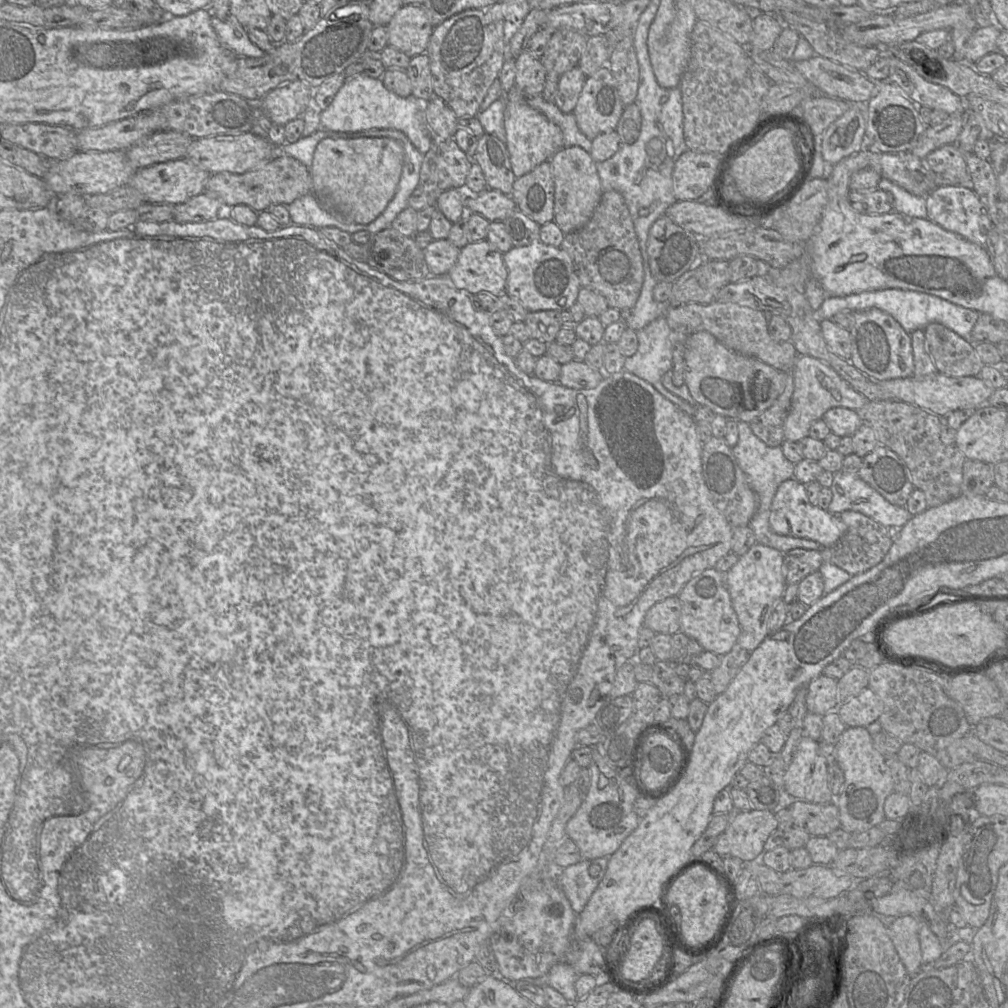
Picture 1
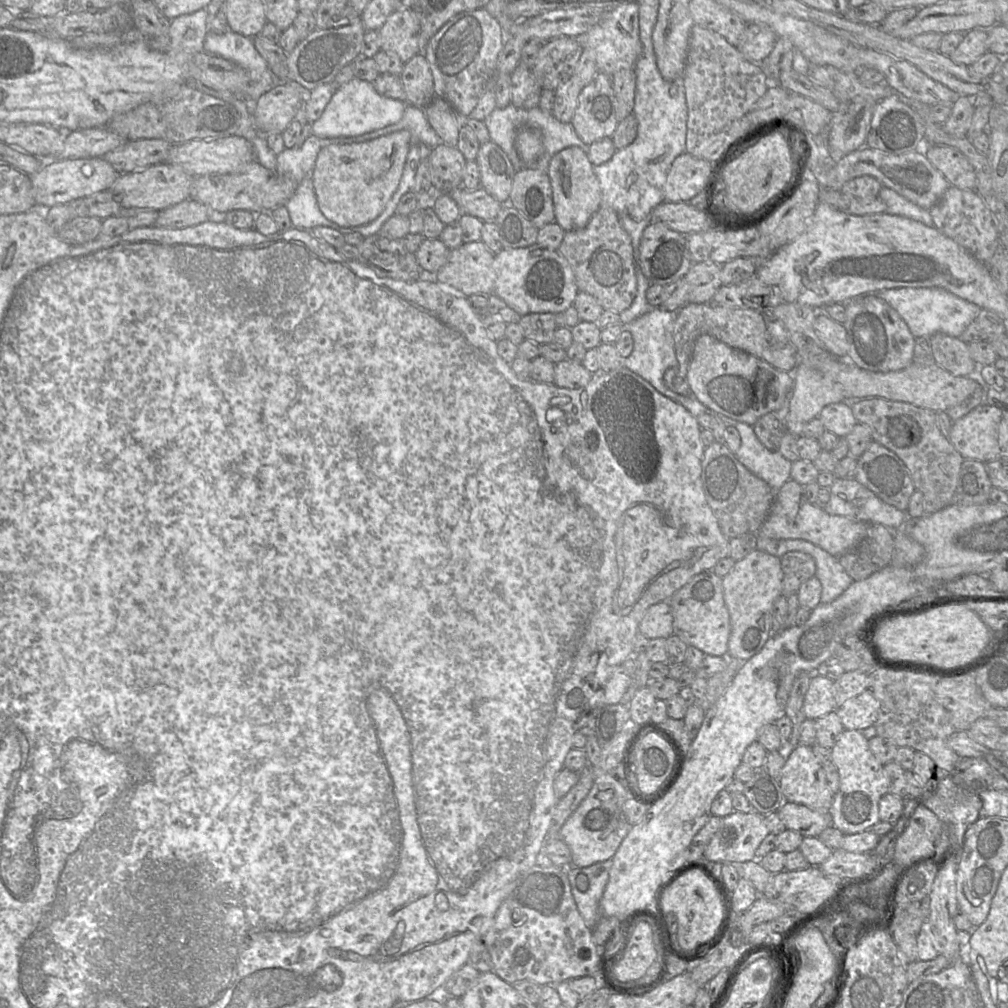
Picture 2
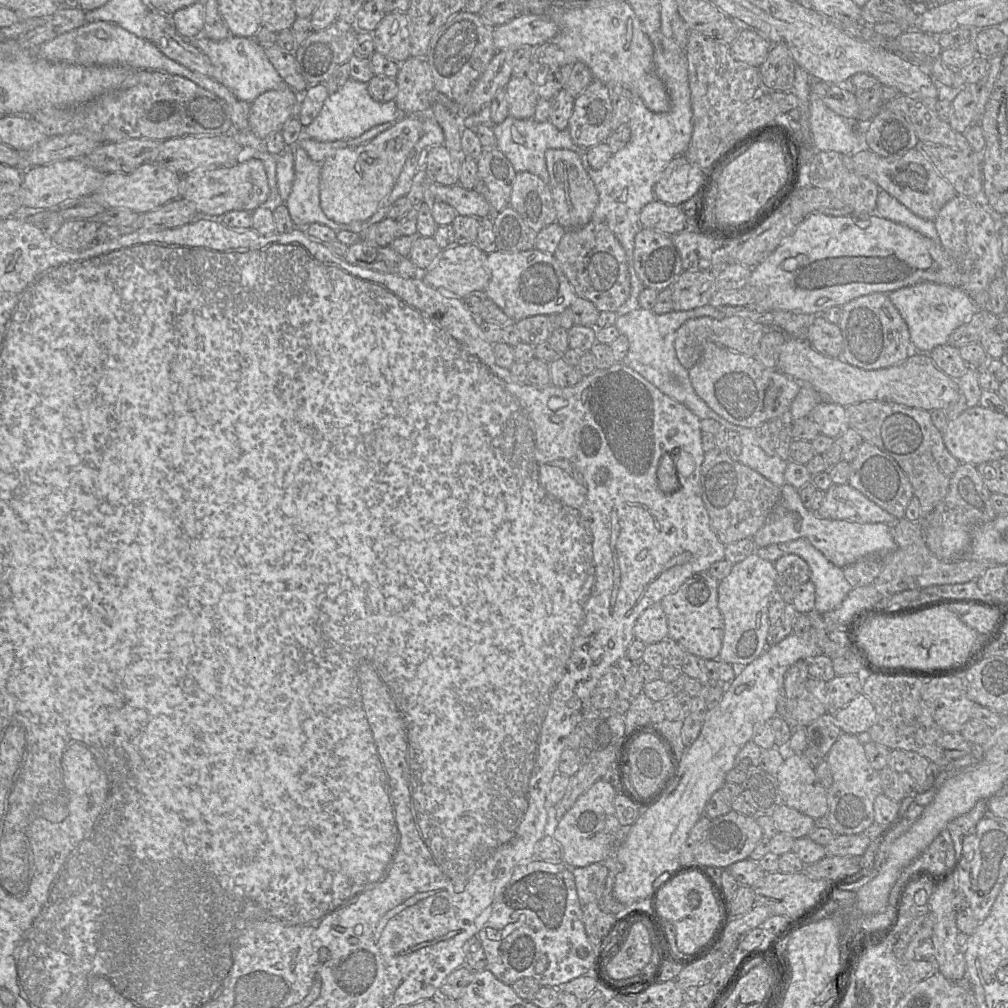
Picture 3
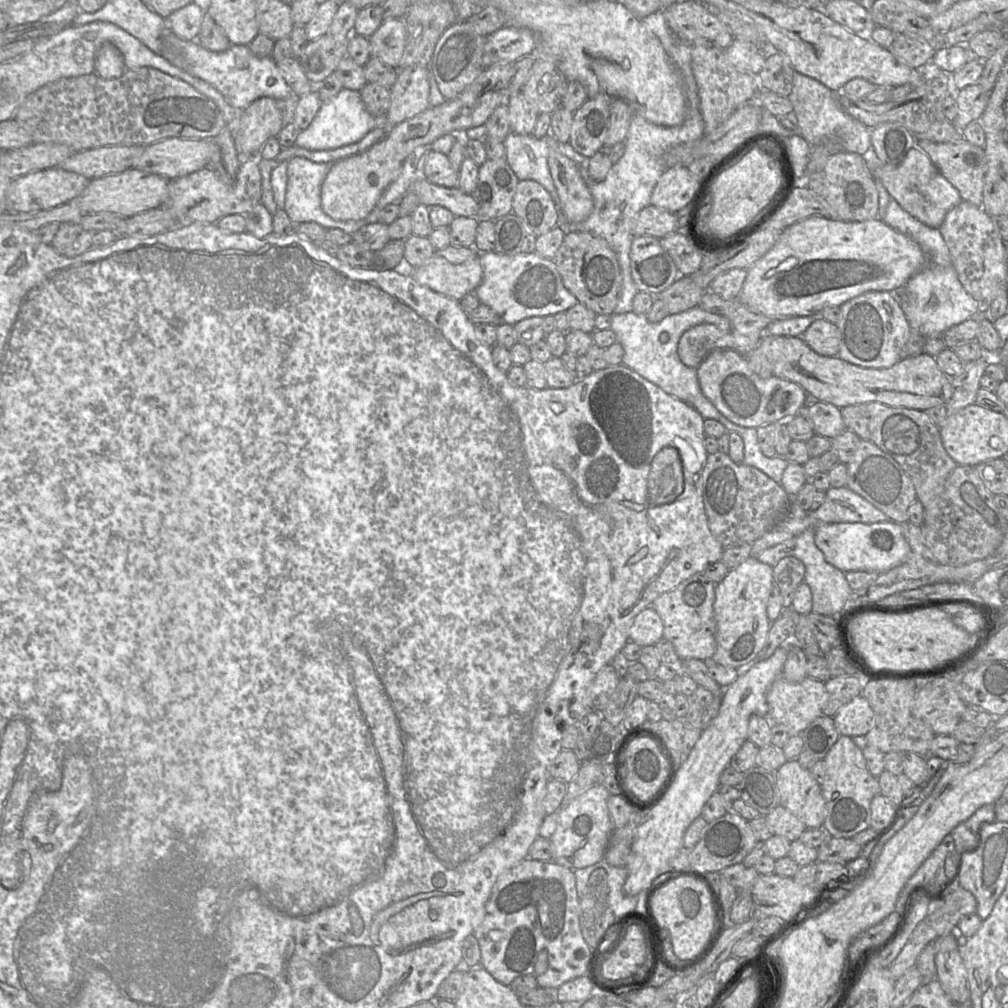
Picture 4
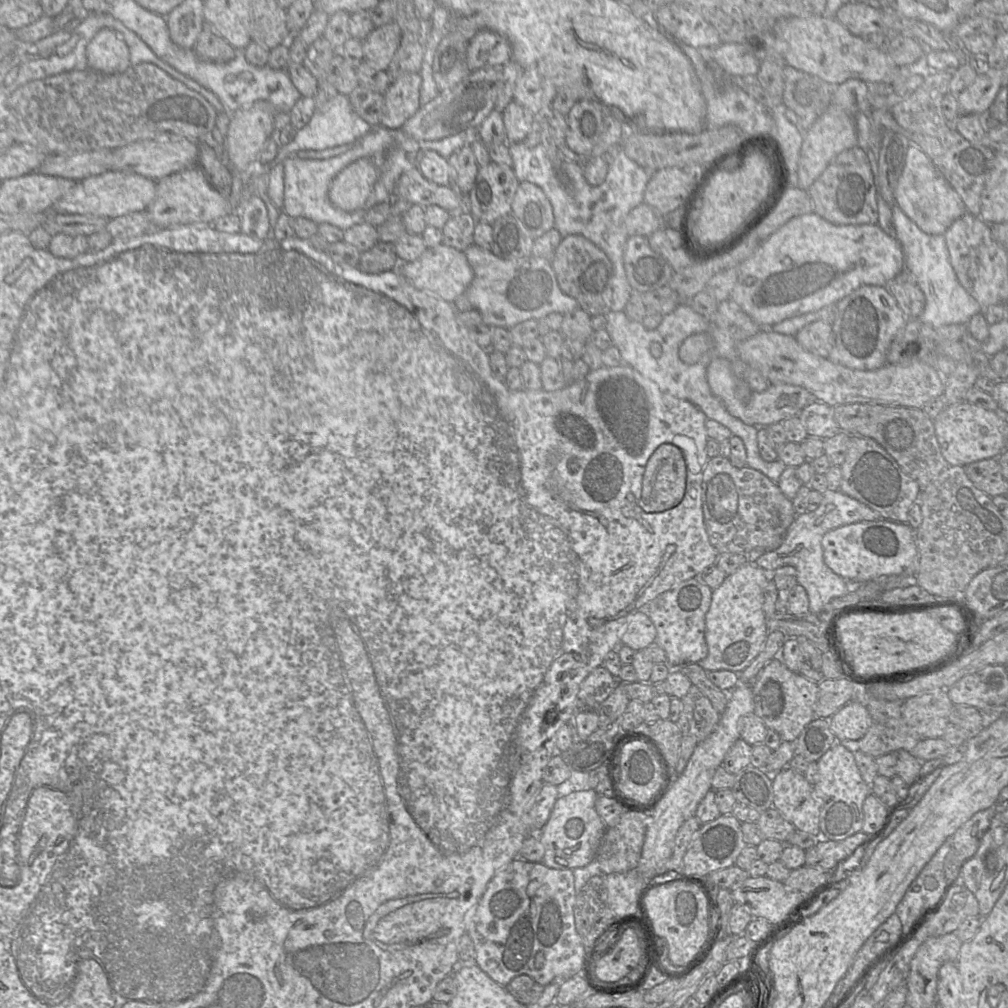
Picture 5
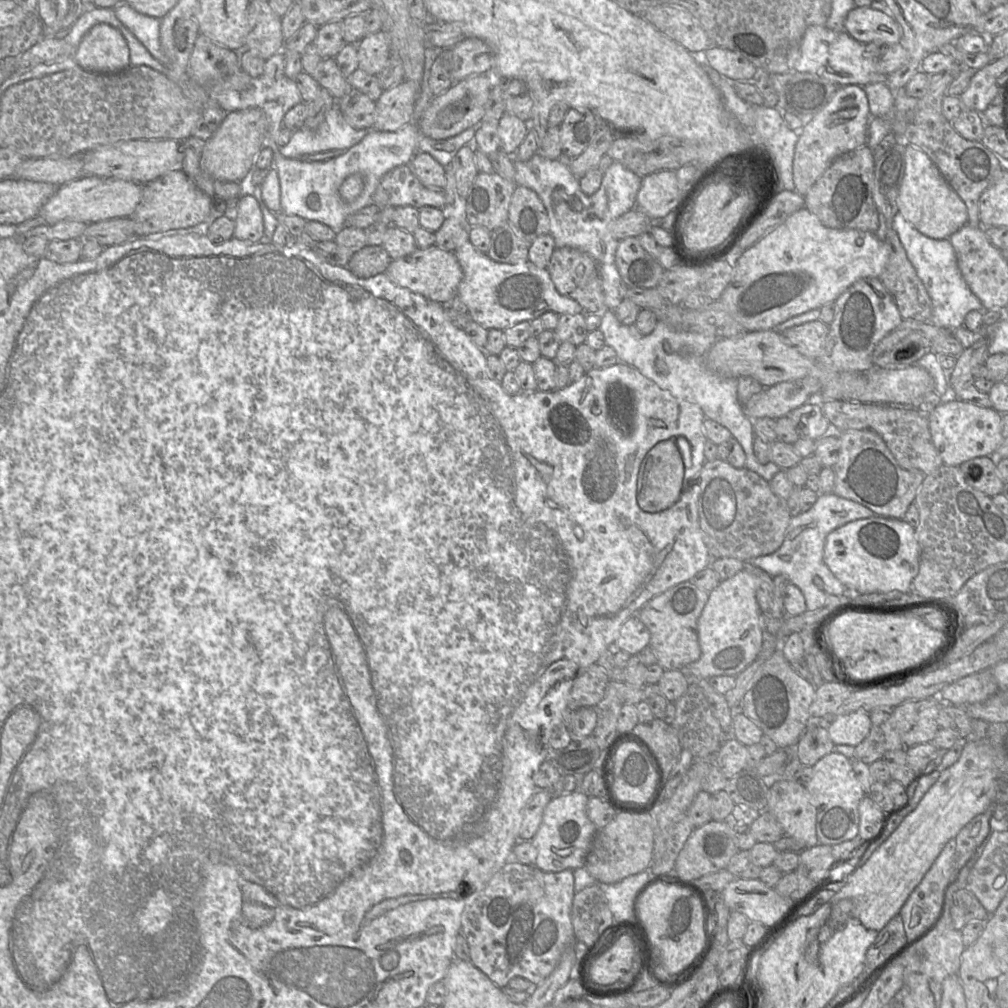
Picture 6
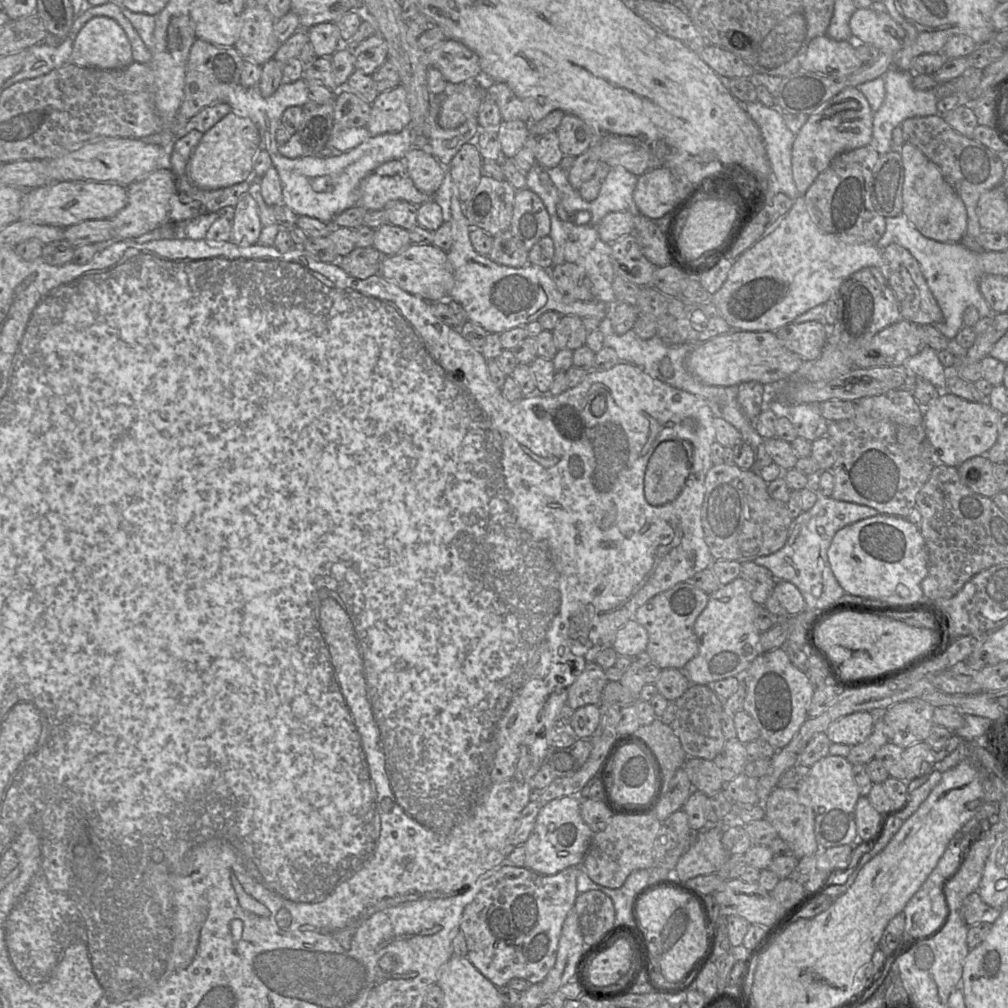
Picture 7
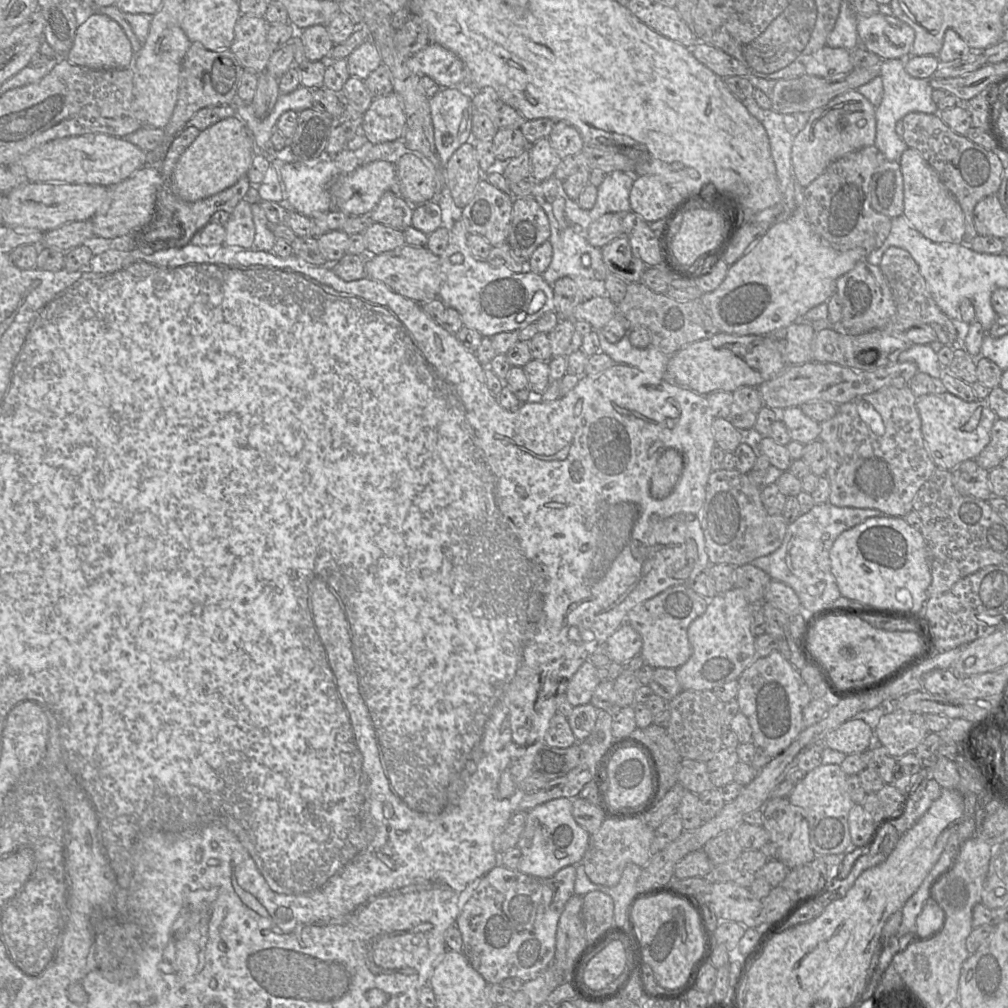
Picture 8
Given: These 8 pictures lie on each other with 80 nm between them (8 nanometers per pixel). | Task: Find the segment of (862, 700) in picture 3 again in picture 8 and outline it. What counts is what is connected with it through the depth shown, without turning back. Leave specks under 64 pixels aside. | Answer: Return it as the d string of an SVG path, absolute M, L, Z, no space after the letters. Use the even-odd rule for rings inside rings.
M855 716L829 732L823 742L845 755L861 753L874 745L874 730L869 721Z

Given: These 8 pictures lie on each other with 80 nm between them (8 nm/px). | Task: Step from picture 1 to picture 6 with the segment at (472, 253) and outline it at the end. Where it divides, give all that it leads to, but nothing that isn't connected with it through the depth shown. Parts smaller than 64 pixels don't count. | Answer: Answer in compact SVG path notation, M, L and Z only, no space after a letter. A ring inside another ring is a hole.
M436 245L425 249L417 248L407 256L393 259L385 273L396 284L439 304L450 304L457 296L457 290L463 277L462 268L455 253Z

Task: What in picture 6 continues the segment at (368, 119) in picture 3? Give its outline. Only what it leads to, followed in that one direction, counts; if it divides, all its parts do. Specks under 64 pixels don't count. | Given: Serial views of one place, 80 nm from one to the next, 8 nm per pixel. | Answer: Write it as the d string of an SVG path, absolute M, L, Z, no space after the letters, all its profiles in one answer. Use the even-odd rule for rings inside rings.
M338 102L315 130L301 128L293 133L287 145L280 147L280 153L289 159L336 149L347 150L359 143L367 134L366 129L350 126L342 116Z

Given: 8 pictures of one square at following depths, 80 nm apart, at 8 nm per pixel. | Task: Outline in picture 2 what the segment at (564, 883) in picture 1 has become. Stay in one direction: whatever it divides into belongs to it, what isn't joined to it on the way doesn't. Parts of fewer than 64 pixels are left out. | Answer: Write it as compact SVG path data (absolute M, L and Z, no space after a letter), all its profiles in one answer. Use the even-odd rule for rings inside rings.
M610 858L610 859L607 859L602 862L594 863L587 867L576 867L576 866L567 866L566 867L568 880L569 880L570 886L571 886L571 892L572 892L573 898L575 900L577 909L578 909L581 917L583 918L584 923L590 929L596 925L596 923L598 922L600 917L609 917L609 916L600 916L599 902L601 900L604 889L608 882L609 870L610 870L612 864L613 864L613 860L612 860L612 858ZM597 869L601 869L601 872L598 876L595 876L594 872ZM580 873L585 874L586 877L588 878L588 888L586 891L580 891L576 886L576 877Z

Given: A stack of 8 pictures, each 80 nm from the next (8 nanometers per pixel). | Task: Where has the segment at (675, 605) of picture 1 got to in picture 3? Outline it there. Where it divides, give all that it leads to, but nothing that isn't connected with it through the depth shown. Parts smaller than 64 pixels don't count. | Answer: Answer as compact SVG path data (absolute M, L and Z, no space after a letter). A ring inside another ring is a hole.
M653 604L639 615L633 627L633 635L645 644L645 648L668 636L667 618L661 604Z

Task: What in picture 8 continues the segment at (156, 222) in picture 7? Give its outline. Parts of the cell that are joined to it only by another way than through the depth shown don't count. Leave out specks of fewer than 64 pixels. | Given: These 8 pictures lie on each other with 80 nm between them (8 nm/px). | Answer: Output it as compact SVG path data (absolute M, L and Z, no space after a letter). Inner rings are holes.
M145 165L133 175L122 182L108 188L108 197L99 211L92 219L94 236L104 238L117 238L129 236L139 225L150 216L157 203L157 193L162 185L159 166Z

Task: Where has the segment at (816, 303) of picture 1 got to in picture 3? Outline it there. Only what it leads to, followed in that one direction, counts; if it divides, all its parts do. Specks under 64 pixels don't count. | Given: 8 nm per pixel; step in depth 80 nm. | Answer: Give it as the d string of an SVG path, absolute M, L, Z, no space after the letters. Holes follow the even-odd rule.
M922 282L912 286L902 287L887 295L908 326L913 351L928 354L935 347L947 344L952 332L969 320L979 310L979 307L962 288L934 282Z

